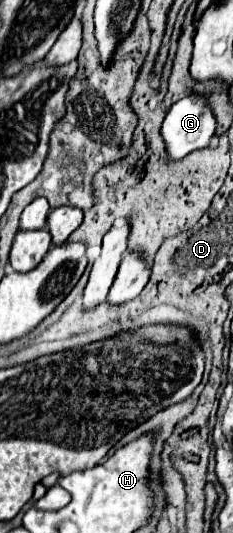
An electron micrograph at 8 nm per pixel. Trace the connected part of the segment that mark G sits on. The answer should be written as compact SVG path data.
M187 95L179 99L169 109L161 127L167 153L173 159L181 159L191 151L209 147L215 125L217 121L205 95Z

